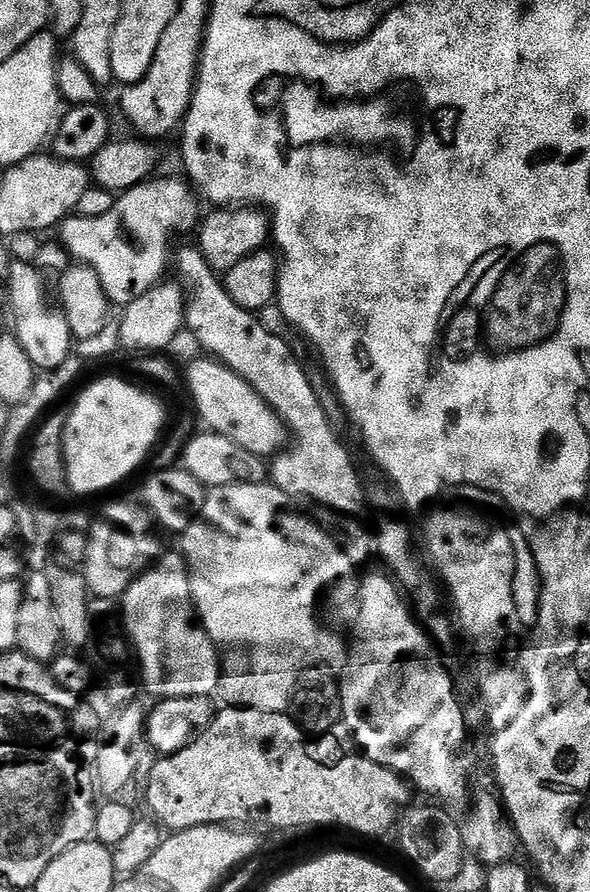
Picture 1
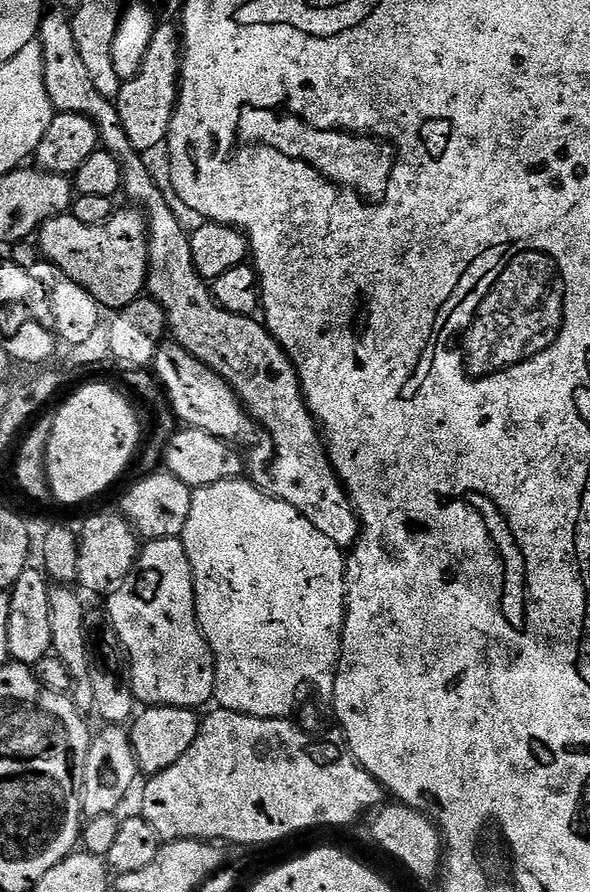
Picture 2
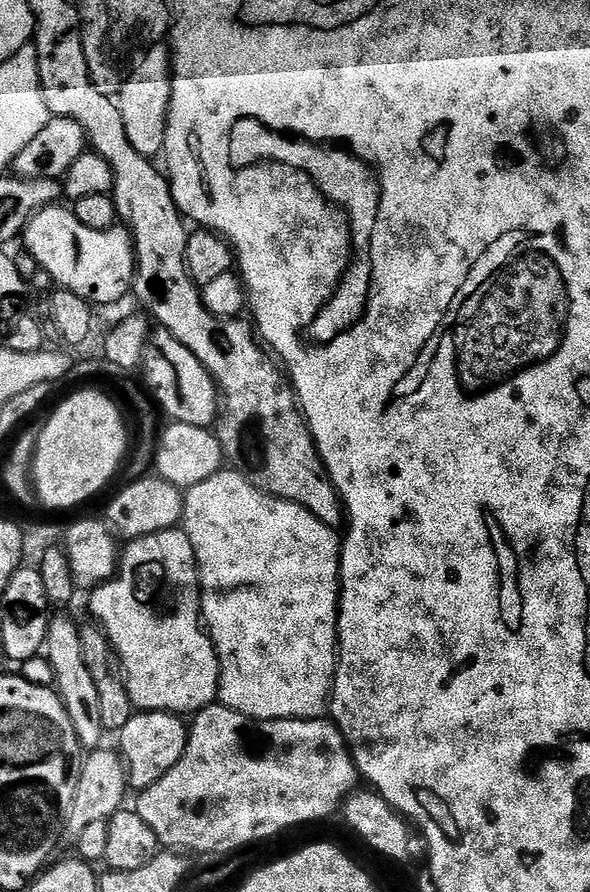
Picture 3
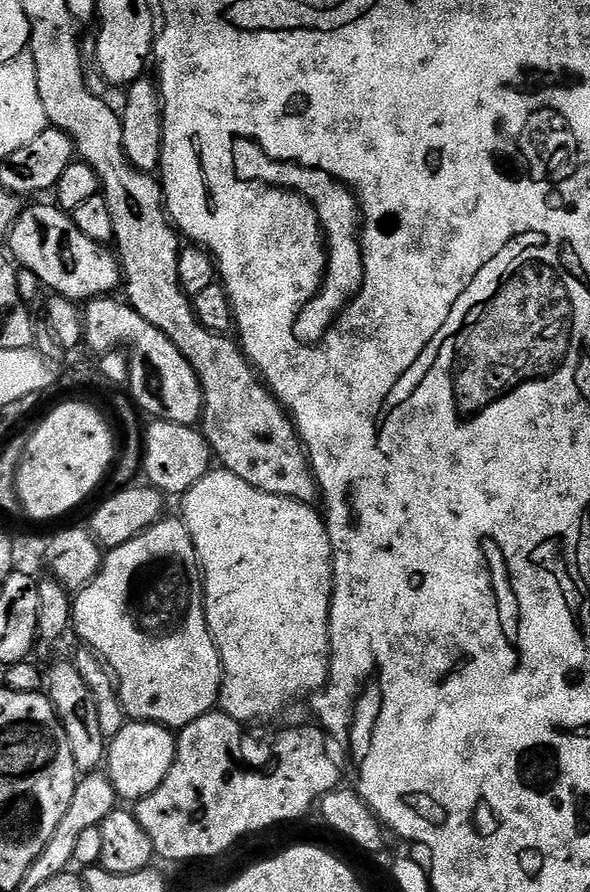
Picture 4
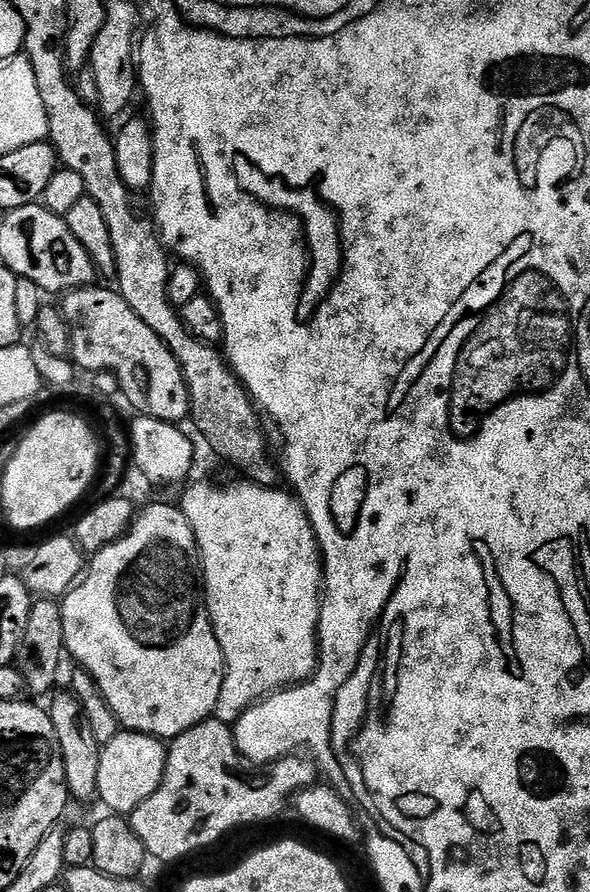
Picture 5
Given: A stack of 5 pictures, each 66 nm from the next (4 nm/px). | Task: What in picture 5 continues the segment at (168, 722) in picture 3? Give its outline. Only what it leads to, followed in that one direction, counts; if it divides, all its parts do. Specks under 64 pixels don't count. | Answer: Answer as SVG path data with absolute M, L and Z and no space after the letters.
M121 730L100 749L96 791L99 803L104 803L108 807L105 809L112 814L132 813L138 806L142 806L142 802L146 802L146 798L150 798L150 794L154 794L154 790L158 790L166 770L167 757L165 741L157 736Z

